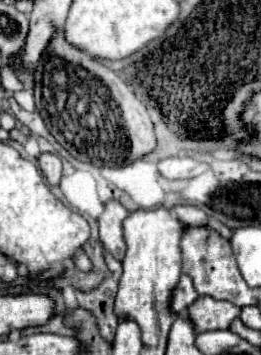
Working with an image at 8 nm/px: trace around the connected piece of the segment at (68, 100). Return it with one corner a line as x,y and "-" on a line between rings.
58,29
34,67
34,101
52,137
78,161
98,167
128,165
156,145
152,119
132,87
110,67
70,45

